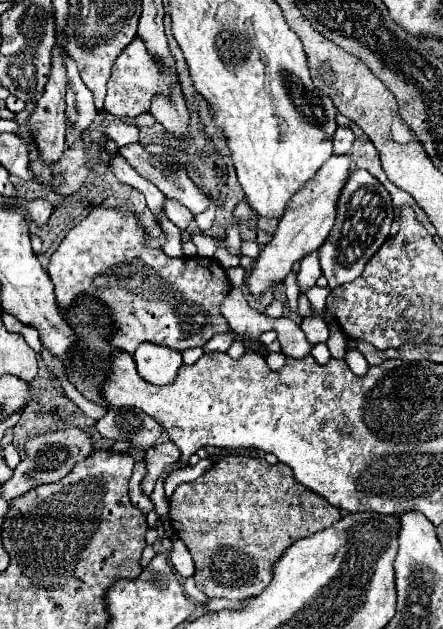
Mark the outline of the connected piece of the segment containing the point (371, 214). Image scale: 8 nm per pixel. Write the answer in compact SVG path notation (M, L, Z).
M354 170L340 194L336 224L330 230L326 242L320 246L320 264L330 288L336 288L344 282L352 282L356 276L362 274L366 262L388 238L392 222L394 208L388 190L370 172Z

